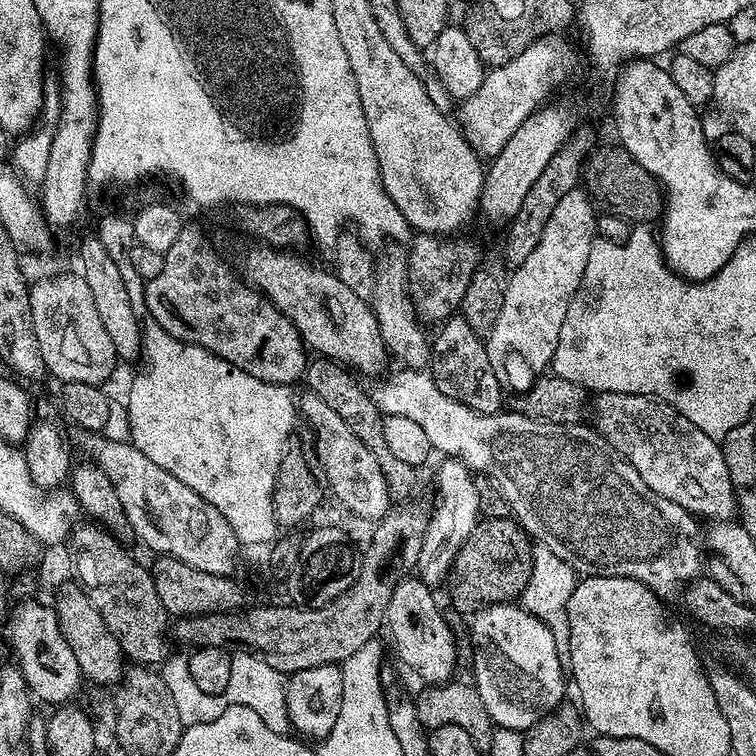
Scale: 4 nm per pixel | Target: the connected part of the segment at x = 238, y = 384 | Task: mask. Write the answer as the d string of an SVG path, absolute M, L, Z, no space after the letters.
M150 315L143 317L142 331L144 333L144 346L142 349L144 372L138 373L133 378L132 385L128 388L128 400L126 400L129 441L142 454L146 454L146 458L150 458L150 462L154 462L154 466L162 466L162 470L174 474L174 478L178 478L178 482L186 482L186 486L190 486L190 490L194 490L194 494L206 498L206 502L210 502L210 506L214 506L214 510L218 510L218 514L222 514L222 518L226 518L226 522L230 522L230 526L234 530L236 537L239 538L241 545L271 545L278 536L278 523L275 518L272 495L275 490L275 476L278 474L279 462L284 454L282 442L287 442L288 435L292 433L298 424L298 404L294 396L292 400L293 389L282 384L262 382L258 378L238 370L238 366L226 363L222 358L215 356L213 352L206 351L202 346L188 344L185 340L174 338Z

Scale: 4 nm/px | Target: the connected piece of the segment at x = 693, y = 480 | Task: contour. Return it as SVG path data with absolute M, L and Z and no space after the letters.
M601 391L597 396L600 397L590 404L590 412L592 410L596 415L596 431L603 436L617 456L621 456L630 466L634 466L634 470L638 470L638 478L642 478L642 482L650 486L654 494L662 494L662 498L670 498L670 502L682 506L698 518L706 516L706 520L710 522L731 521L737 515L736 491L732 489L730 470L726 470L721 441L710 438L710 434L702 434L702 430L698 430L694 422L690 422L677 408L665 404L663 400L638 394L605 391Z

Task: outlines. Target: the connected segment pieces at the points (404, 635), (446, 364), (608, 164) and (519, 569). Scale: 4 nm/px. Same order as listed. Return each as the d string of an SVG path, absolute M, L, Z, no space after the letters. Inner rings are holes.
M402 578L390 594L390 604L386 617L386 632L392 635L392 644L396 647L396 656L416 676L424 679L425 685L446 684L453 679L452 671L456 668L456 640L452 637L452 628L444 621L436 600L432 597L433 589L419 578Z
M453 314L439 325L440 333L430 340L430 371L433 382L446 394L481 414L494 414L505 407L505 389L498 382L490 366L490 358L484 349L481 333L470 330L470 322L459 314Z
M622 146L589 151L582 169L582 184L589 197L597 205L604 204L603 211L618 215L629 222L648 222L662 212L660 188L645 168L637 166Z
M481 519L448 571L448 600L460 612L471 614L491 604L515 601L528 585L534 544L515 519Z

